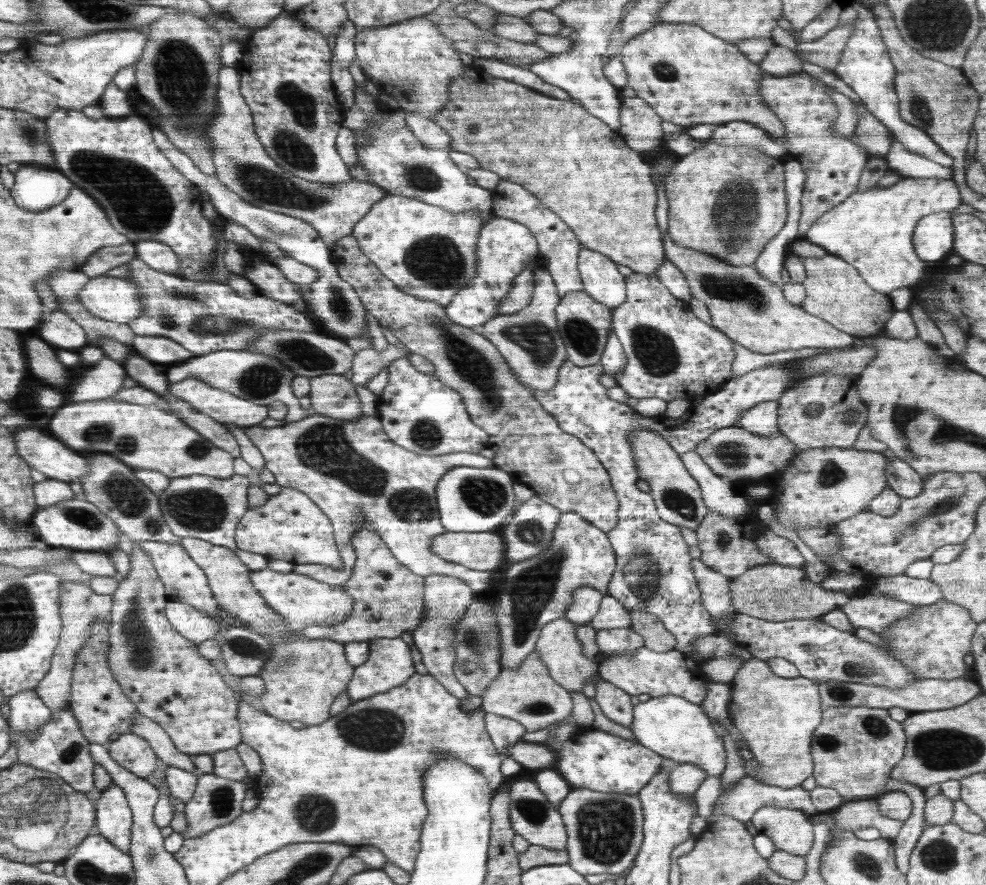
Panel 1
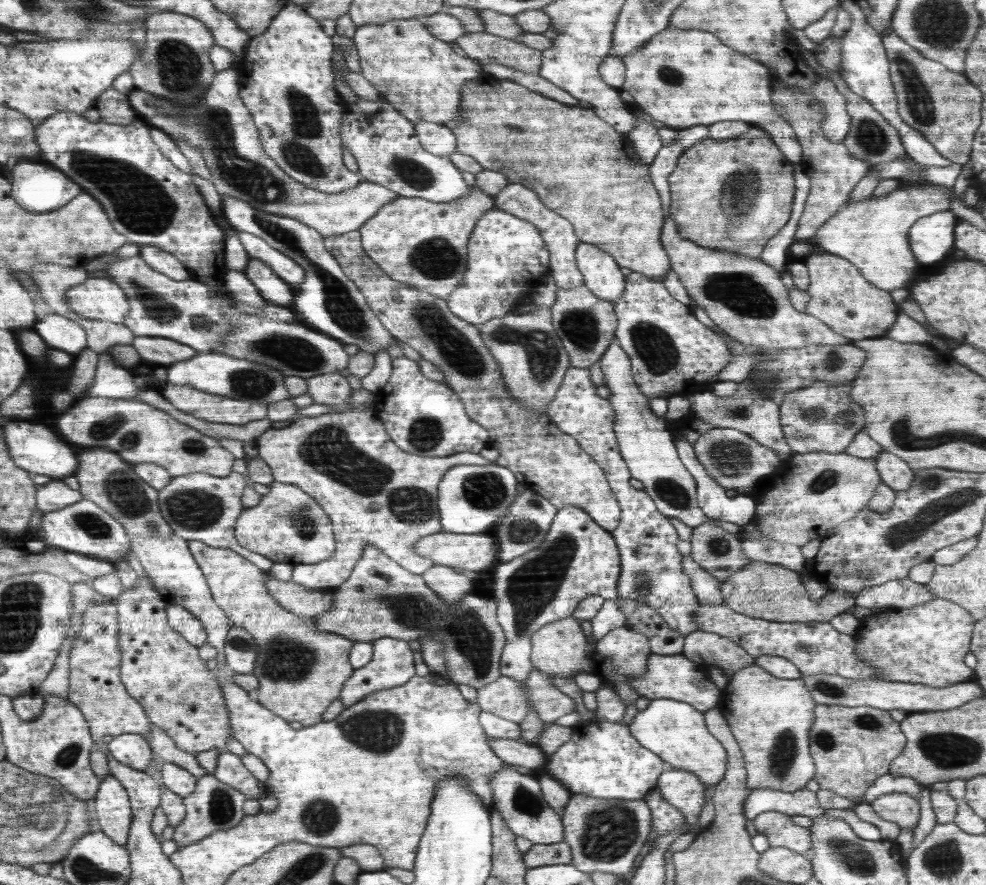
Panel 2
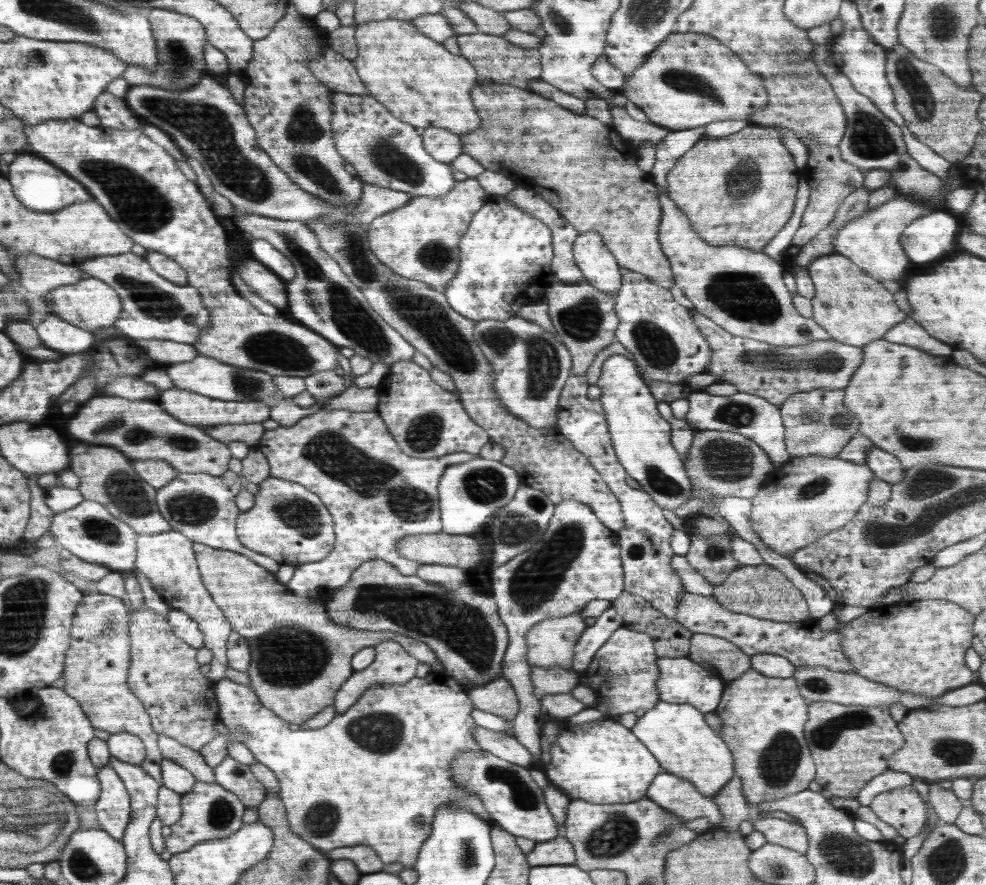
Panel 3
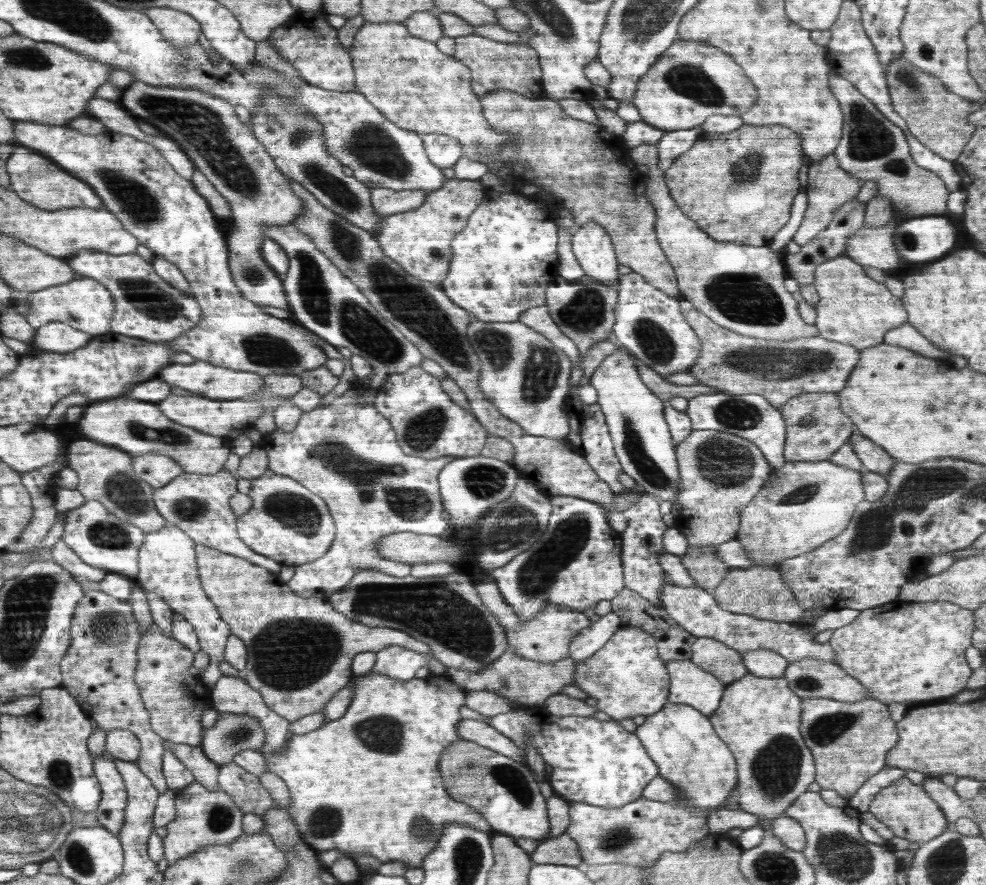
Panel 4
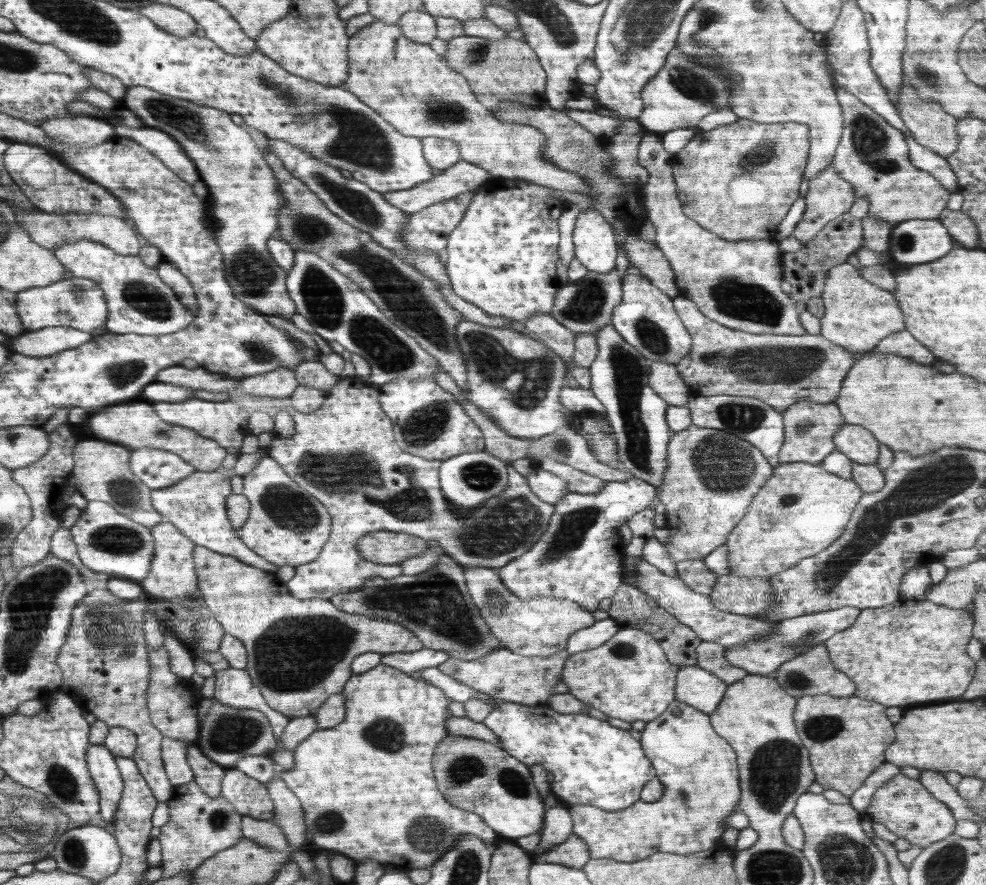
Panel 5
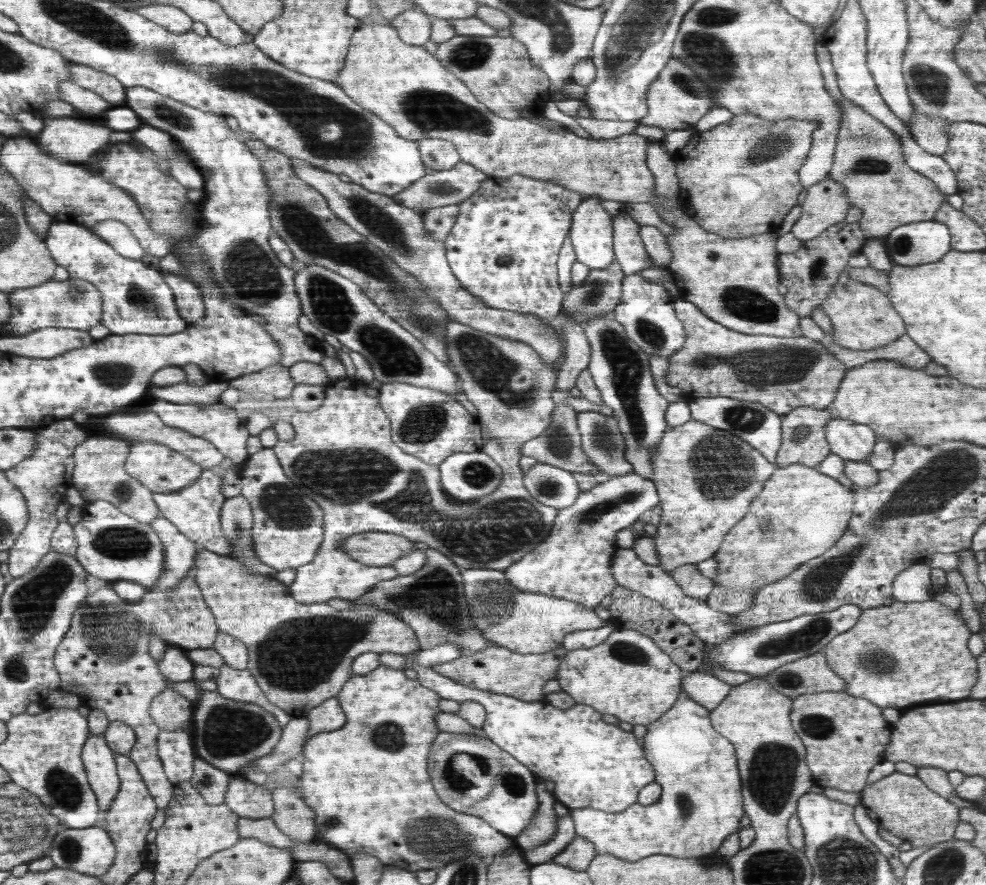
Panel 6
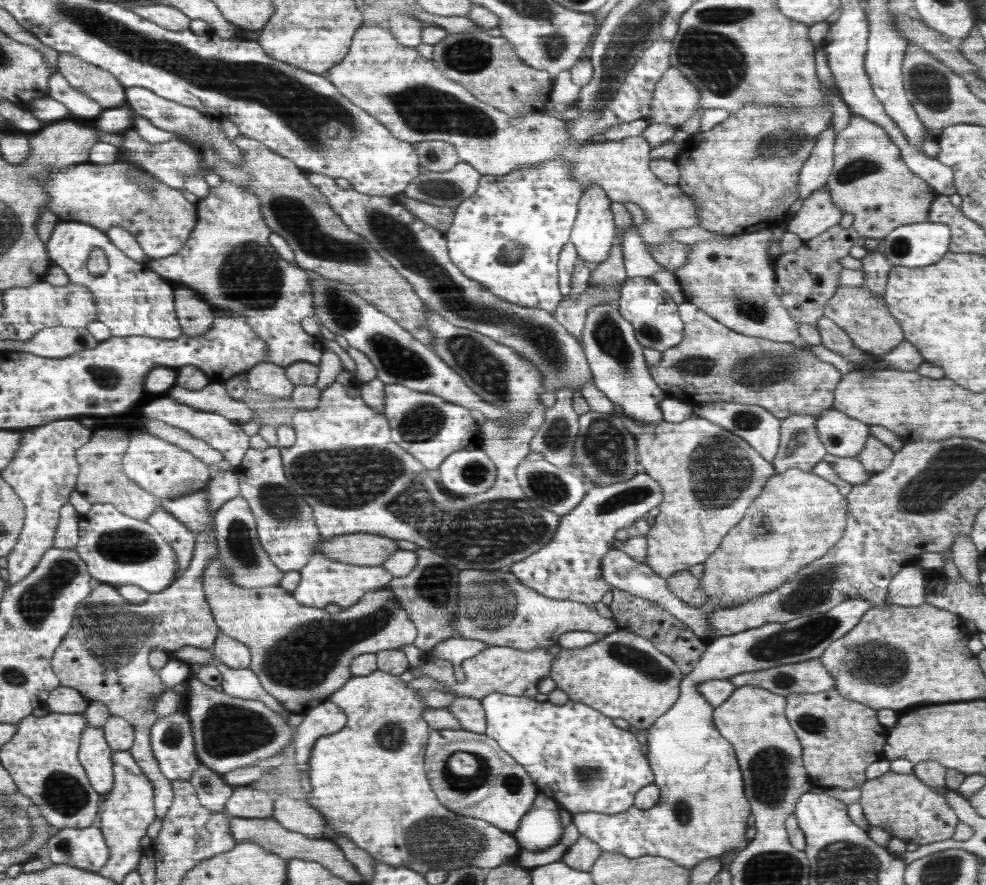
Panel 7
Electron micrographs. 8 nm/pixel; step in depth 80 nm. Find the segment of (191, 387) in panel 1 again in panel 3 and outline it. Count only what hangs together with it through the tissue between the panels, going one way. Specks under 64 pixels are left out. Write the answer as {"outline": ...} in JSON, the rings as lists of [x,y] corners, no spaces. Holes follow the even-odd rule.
{"outline":[[[178,387],[163,390],[158,398],[159,402],[164,404],[164,408],[166,408],[165,411],[170,414],[172,418],[176,418],[180,420],[180,422],[189,424],[190,426],[200,428],[226,426],[230,424],[262,423],[263,421],[270,420],[270,408],[261,400],[250,402],[227,401],[219,398],[210,398],[203,394],[179,389]]]}

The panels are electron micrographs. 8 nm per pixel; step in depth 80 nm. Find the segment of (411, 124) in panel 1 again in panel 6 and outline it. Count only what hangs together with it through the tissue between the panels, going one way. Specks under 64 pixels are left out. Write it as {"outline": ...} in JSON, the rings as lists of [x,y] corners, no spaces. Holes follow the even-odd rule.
{"outline":[[[429,138],[417,143],[422,162],[429,172],[452,168],[461,161],[453,142]]]}

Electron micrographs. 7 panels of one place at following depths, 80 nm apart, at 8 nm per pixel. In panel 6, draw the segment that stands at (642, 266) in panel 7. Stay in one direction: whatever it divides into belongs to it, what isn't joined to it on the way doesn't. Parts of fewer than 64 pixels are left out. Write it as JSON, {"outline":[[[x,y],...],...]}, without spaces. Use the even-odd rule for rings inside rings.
{"outline":[[[630,216],[613,217],[613,249],[615,260],[626,276],[652,268],[652,259],[645,251],[639,235],[640,225]]]}

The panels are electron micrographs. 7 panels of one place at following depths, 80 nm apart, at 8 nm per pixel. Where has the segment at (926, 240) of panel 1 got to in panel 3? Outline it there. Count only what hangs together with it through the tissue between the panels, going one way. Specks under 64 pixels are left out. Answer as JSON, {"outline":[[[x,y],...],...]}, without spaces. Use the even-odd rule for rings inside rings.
{"outline":[[[947,209],[933,210],[911,222],[902,231],[900,242],[911,262],[929,263],[954,250],[956,232],[958,222]]]}

